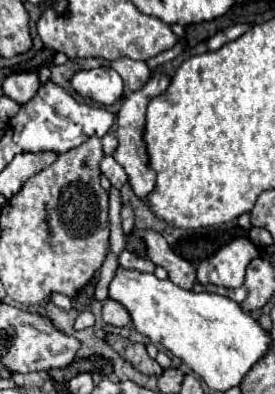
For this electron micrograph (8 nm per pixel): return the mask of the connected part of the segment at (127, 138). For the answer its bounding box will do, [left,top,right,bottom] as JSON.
[113,75,169,199]

